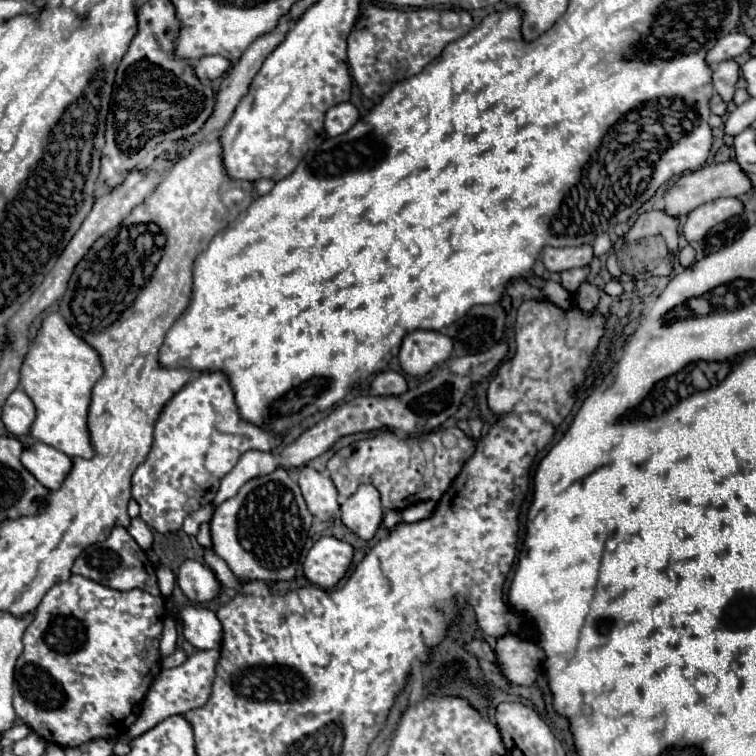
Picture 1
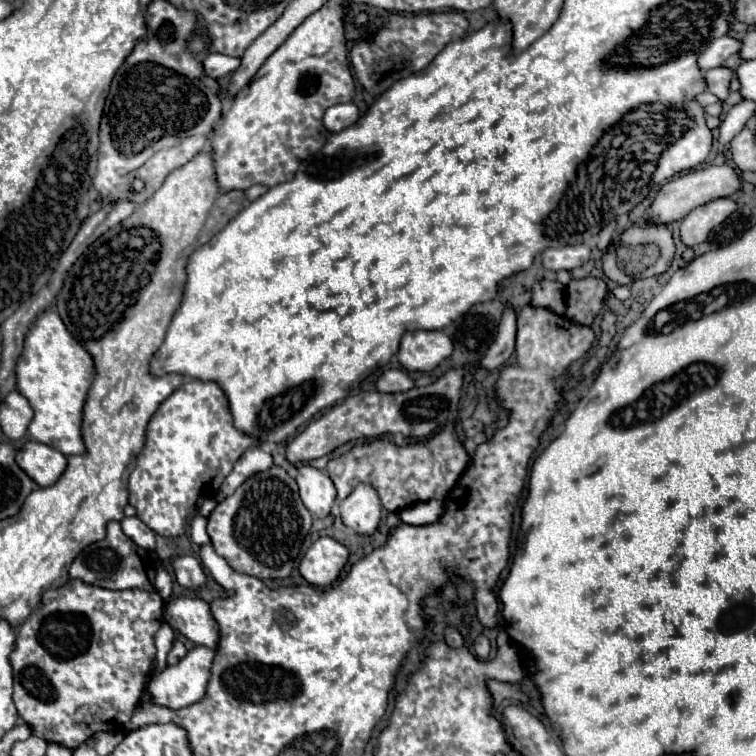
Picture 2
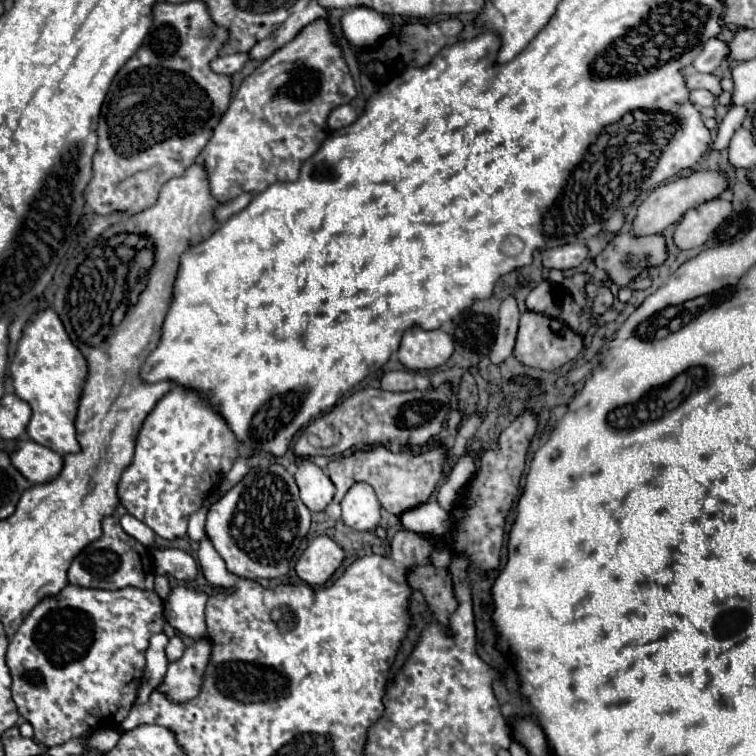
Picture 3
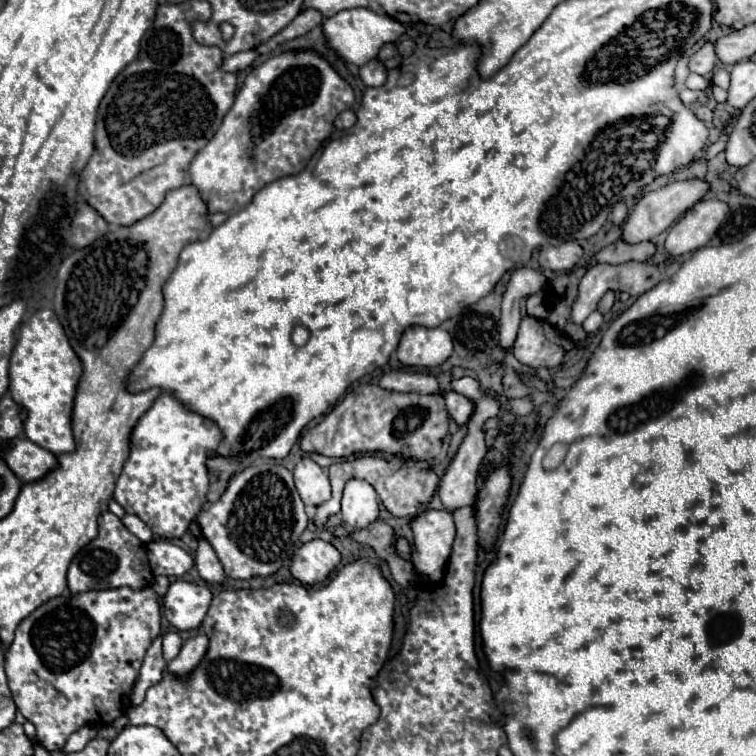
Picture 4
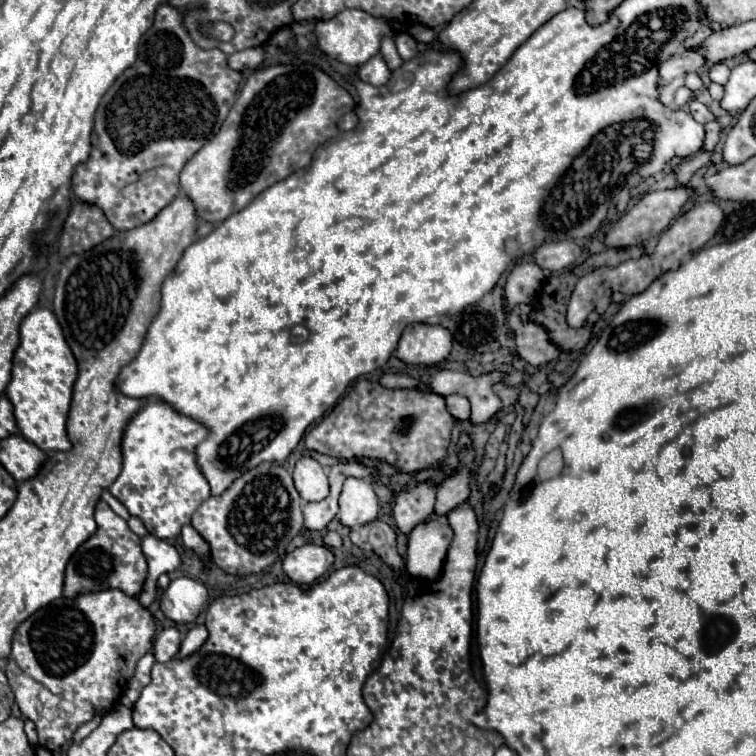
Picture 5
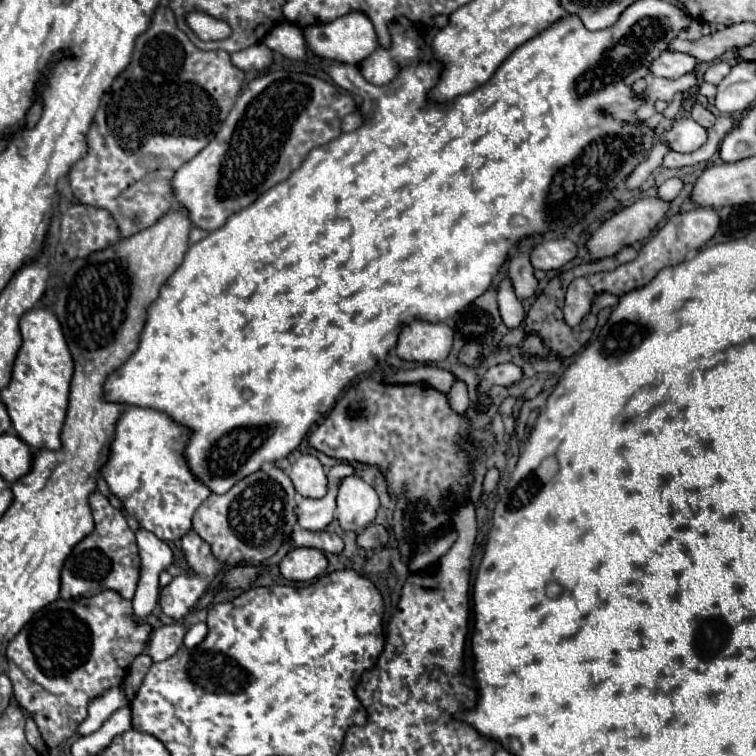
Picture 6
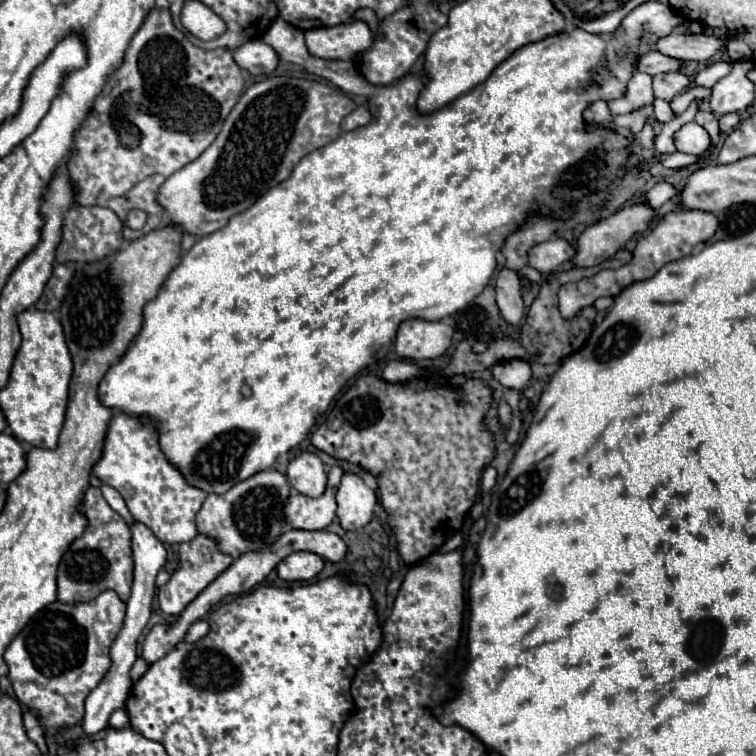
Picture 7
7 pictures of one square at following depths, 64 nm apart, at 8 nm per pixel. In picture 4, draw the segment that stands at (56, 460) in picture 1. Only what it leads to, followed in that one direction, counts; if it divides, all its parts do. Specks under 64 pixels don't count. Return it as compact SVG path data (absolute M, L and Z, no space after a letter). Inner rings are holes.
M28 438L10 440L4 448L4 462L22 482L36 482L36 478L56 468L56 456Z

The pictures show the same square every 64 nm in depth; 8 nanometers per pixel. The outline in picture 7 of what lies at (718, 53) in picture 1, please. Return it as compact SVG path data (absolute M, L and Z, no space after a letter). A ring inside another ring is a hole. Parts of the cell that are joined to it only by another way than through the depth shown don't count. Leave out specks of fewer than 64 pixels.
M656 50L644 54L644 56L640 56L640 58L636 60L636 68L638 68L640 72L652 74L652 76L654 76L654 74L660 74L660 72L678 72L680 66L682 66L680 60L670 58L670 56L664 56L664 54L656 52Z

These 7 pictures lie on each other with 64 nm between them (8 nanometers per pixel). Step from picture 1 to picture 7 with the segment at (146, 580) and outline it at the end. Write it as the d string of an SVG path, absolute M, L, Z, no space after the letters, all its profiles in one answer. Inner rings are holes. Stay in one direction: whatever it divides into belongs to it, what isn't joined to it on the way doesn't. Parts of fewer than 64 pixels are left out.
M88 488L78 510L86 516L88 526L86 526L84 534L70 544L70 548L66 550L66 554L60 560L58 576L56 576L56 580L58 580L58 600L60 602L88 602L104 590L114 590L120 596L122 602L128 602L130 590L132 590L132 570L134 570L134 566L132 566L132 548L130 548L132 534L130 534L128 524L124 522L124 518L118 512L114 512L108 506L108 502L102 498L100 488Z

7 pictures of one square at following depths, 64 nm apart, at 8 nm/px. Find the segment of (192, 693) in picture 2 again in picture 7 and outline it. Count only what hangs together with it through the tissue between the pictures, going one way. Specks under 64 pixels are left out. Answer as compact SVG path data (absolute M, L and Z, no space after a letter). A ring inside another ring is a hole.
M196 620L190 628L188 628L188 632L186 632L186 642L198 642L202 636L206 636L208 634L208 622L206 620Z

